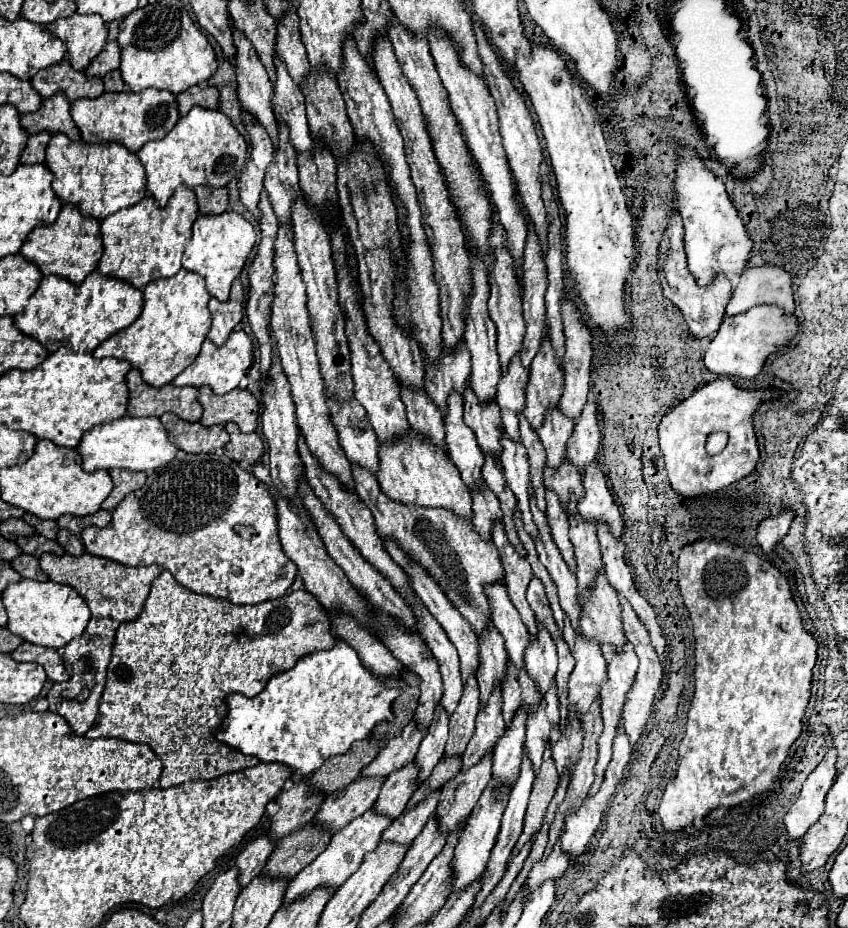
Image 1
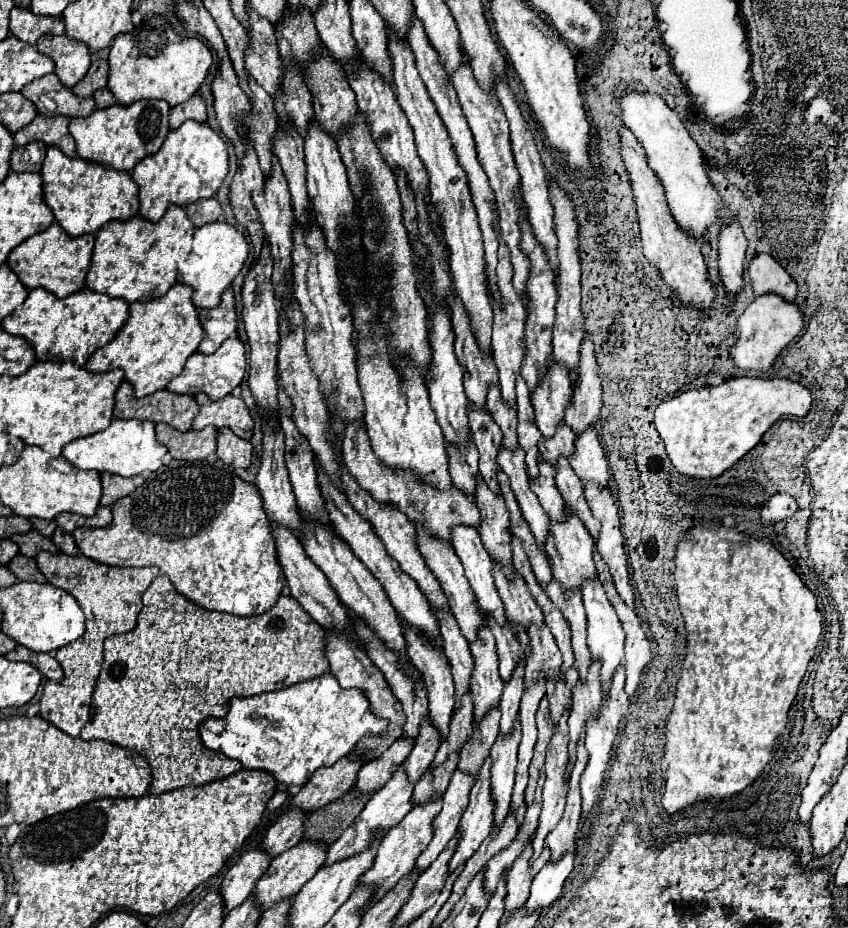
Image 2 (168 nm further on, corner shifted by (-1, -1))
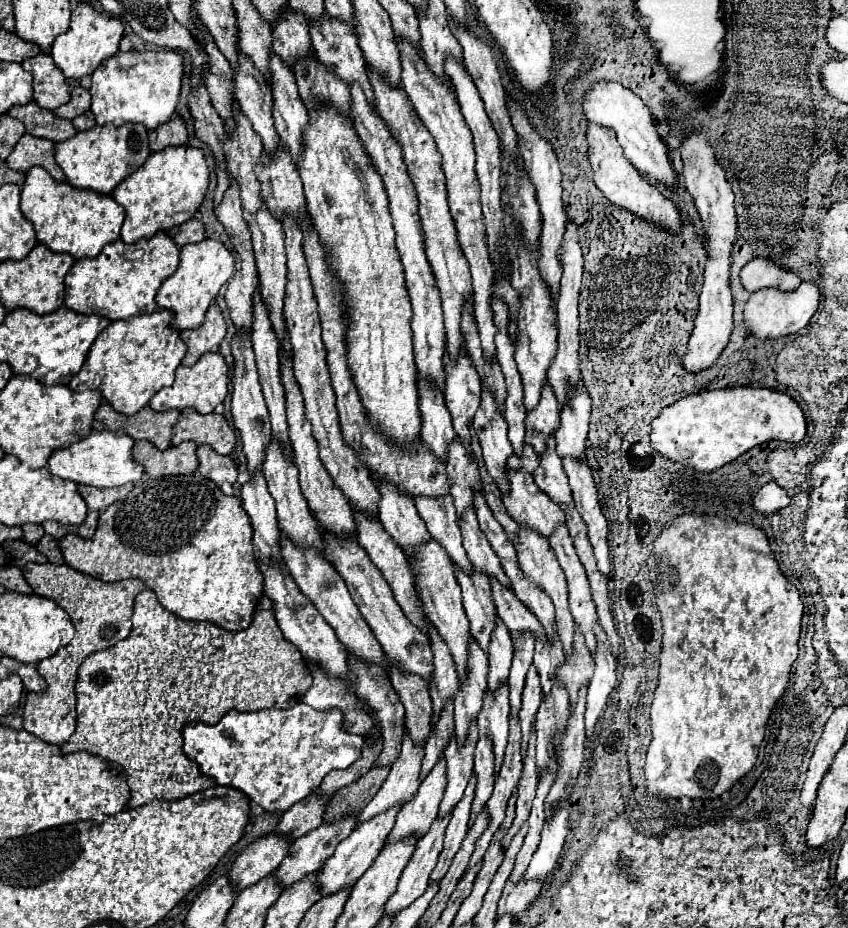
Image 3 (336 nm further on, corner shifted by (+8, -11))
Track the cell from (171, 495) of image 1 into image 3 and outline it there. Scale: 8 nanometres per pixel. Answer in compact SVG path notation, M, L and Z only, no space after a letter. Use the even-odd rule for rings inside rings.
M191 473L175 477L145 479L135 489L99 517L99 527L91 539L65 535L61 541L65 563L81 573L103 581L141 579L155 591L159 603L181 619L213 621L229 631L243 631L251 625L253 613L263 597L263 575L259 573L253 531L249 515L245 513L239 497L225 495L217 483Z

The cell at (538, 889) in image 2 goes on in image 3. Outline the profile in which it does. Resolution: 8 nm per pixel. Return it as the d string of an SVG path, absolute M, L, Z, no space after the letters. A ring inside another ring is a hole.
M559 805L553 819L549 819L545 823L539 849L535 851L535 855L529 863L525 879L537 879L537 881L545 883L545 879L557 867L561 853L563 853L565 837L567 837L567 831L569 831L569 827L567 827L567 815L569 815L567 807L569 805Z

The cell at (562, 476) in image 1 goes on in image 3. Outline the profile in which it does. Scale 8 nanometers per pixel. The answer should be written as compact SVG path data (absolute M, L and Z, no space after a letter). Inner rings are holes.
M545 385L545 393L541 393L537 409L533 409L533 413L527 413L525 425L525 443L529 443L537 455L545 453L545 439L555 435L555 431L559 429L559 405L549 385Z

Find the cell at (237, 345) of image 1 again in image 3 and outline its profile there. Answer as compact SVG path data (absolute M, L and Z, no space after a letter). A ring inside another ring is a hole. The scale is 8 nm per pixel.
M205 353L193 367L179 365L175 373L175 381L169 387L163 387L149 403L151 409L155 411L167 411L167 409L179 409L183 411L185 407L193 407L199 413L207 415L211 413L219 403L225 401L229 393L229 365L225 363L221 353Z

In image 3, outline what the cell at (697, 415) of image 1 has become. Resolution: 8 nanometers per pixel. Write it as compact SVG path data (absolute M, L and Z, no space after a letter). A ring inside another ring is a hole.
M735 387L693 393L661 409L651 425L651 447L673 463L711 473L755 445L771 439L797 443L805 433L803 409L787 393L767 387Z

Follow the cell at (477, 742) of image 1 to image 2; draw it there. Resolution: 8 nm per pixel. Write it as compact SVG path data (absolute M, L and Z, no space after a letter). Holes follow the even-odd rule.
M490 627L478 631L478 639L470 643L470 653L474 655L474 679L470 679L474 719L480 721L488 709L500 703L502 697L502 679L498 675L498 657Z

